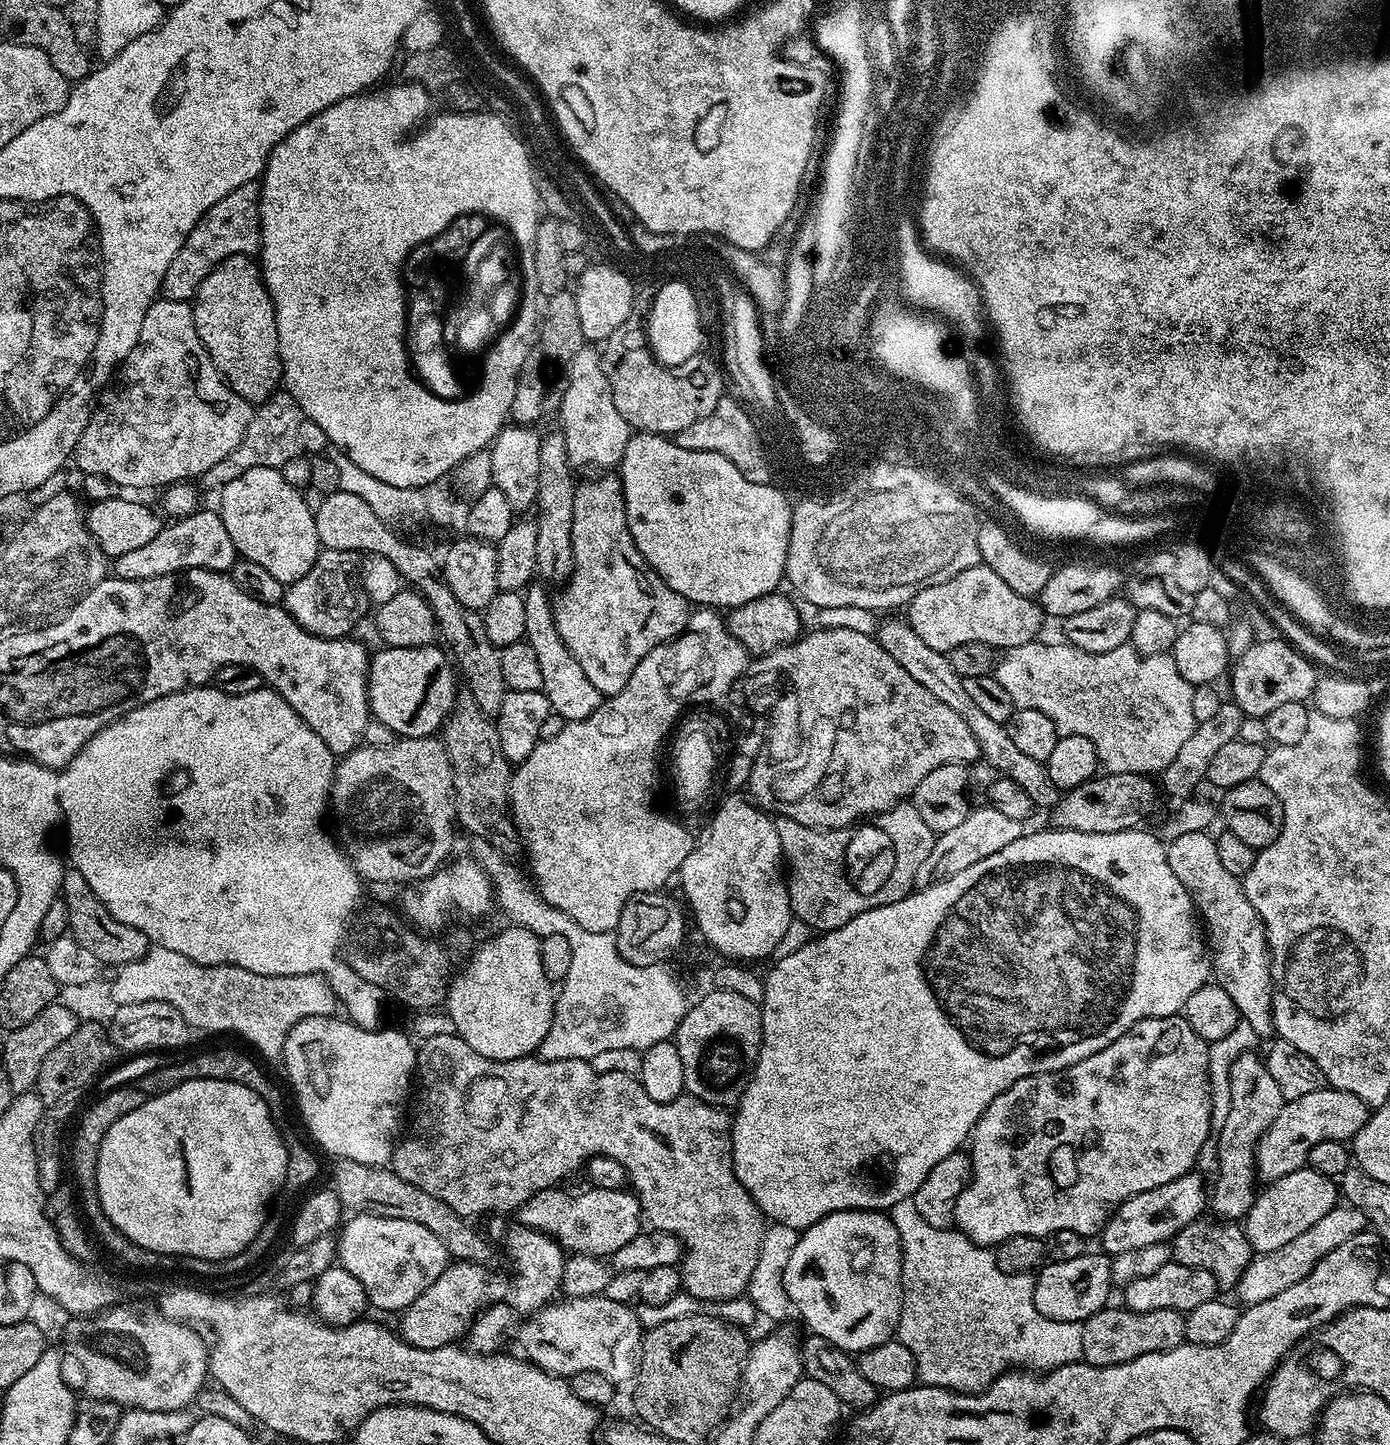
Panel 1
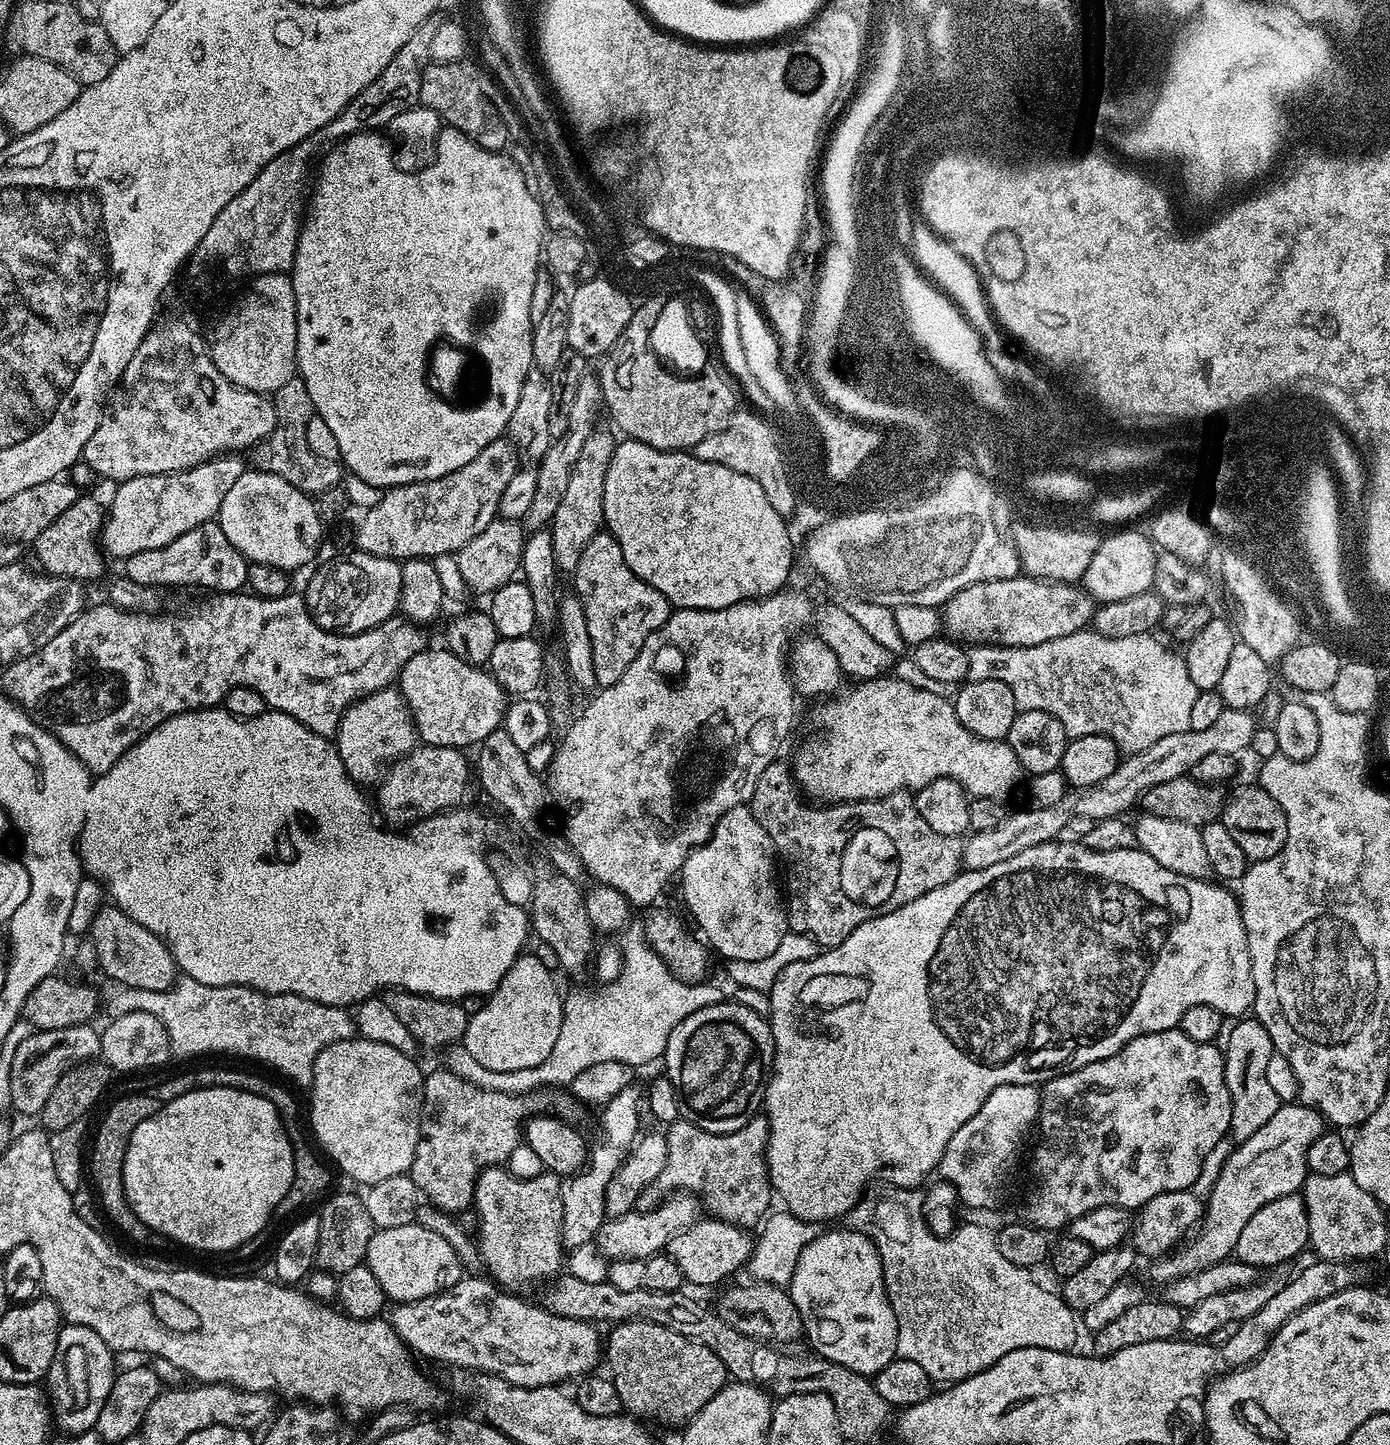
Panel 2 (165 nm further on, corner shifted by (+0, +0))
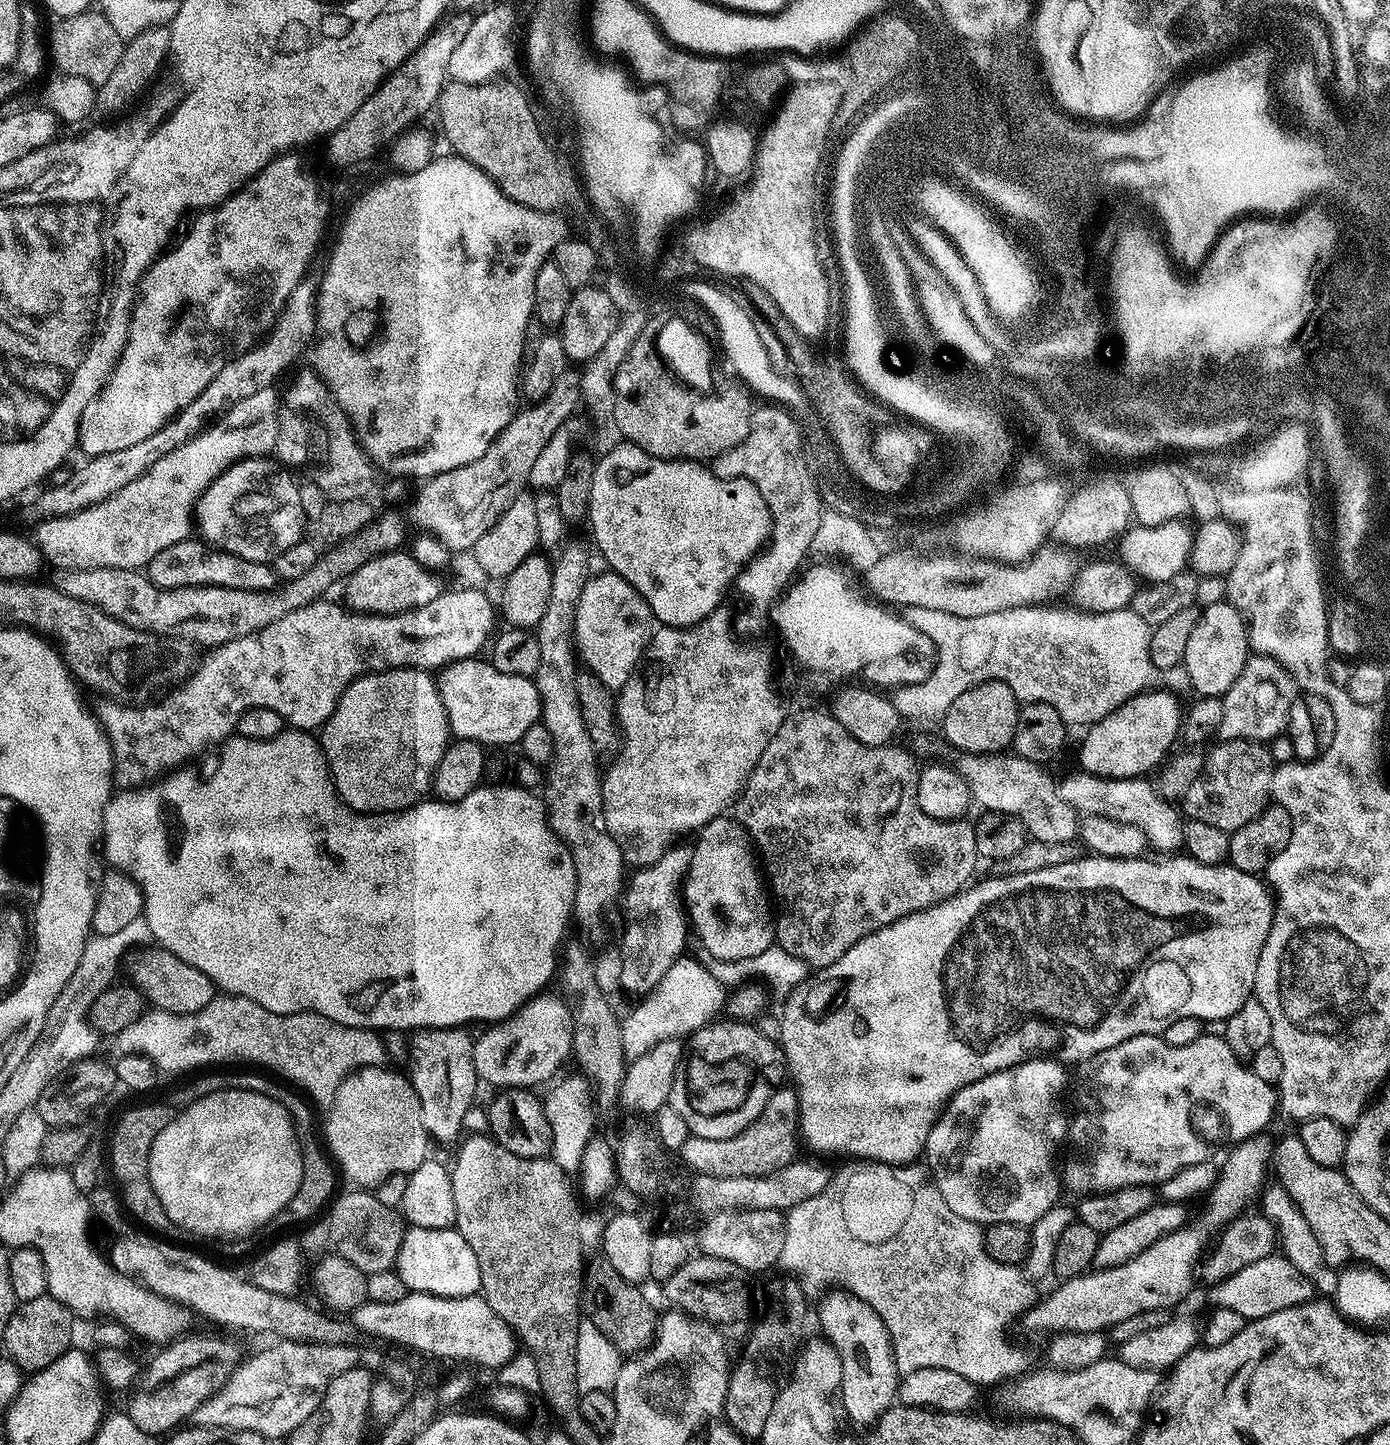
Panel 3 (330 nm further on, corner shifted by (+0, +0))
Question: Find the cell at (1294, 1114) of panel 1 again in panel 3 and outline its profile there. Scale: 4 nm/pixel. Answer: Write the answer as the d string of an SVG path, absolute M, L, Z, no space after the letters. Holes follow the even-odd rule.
M1268 1134L1239 1141L1233 1147L1236 1149L1219 1165L1216 1184L1206 1196L1208 1205L1200 1220L1193 1219L1184 1227L1158 1238L1154 1246L1122 1266L1092 1270L1078 1278L1057 1283L1057 1288L1045 1300L1043 1297L1028 1309L1025 1322L1032 1328L1049 1328L1052 1334L1104 1332L1111 1330L1118 1322L1126 1322L1126 1318L1134 1318L1134 1314L1142 1314L1146 1310L1175 1309L1175 1304L1182 1303L1191 1294L1192 1283L1198 1280L1198 1265L1205 1255L1204 1247L1212 1232L1219 1233L1231 1224L1247 1209L1244 1207L1252 1199L1256 1200L1261 1195L1268 1172L1270 1176L1273 1147L1274 1140Z

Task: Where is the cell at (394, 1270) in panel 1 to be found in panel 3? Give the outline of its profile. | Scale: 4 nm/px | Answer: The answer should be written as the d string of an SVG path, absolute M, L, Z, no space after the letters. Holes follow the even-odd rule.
M409 1227L396 1254L394 1271L410 1292L429 1292L446 1298L474 1296L480 1292L478 1258L474 1258L470 1242L466 1242L455 1228L426 1230Z

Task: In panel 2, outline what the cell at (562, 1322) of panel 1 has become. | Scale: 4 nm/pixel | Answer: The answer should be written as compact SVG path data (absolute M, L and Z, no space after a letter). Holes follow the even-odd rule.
M461 1278L456 1285L438 1296L397 1303L393 1307L396 1309L390 1315L392 1329L417 1357L456 1364L452 1366L473 1373L492 1373L518 1387L560 1386L564 1384L563 1380L575 1381L597 1369L595 1367L602 1360L602 1336L599 1336L599 1329L593 1323L574 1317L560 1317L547 1312L539 1303L527 1304L524 1298L497 1286L491 1279L476 1279L480 1278Z

